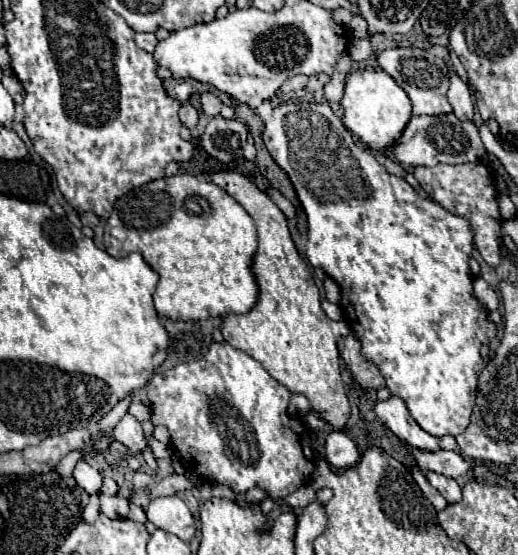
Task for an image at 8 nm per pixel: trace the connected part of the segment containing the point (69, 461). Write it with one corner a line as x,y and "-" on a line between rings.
69,453
69,455
65,455
61,461
59,461
59,465
57,465
57,473
61,475
61,477
69,477
71,473
73,473
73,467
75,467
75,463
81,459
81,453

